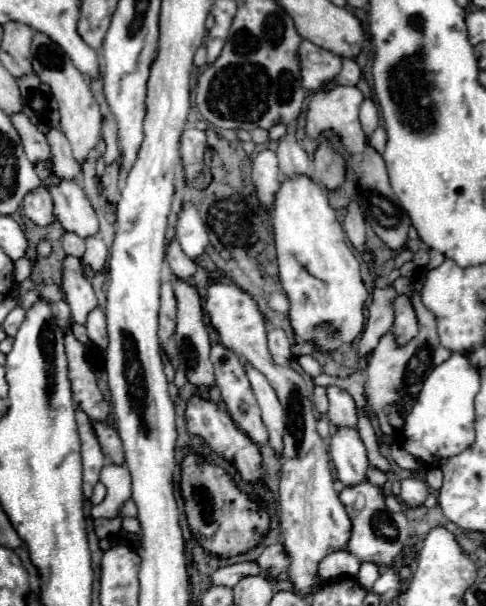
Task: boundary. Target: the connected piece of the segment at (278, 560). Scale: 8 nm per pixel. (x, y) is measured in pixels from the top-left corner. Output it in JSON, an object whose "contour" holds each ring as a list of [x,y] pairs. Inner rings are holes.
{"contour":[[[284,544],[266,546],[256,562],[258,562],[262,568],[268,568],[272,576],[284,572],[284,570],[290,566],[290,558],[286,556],[286,548],[284,548]]]}

